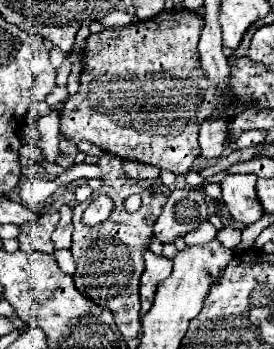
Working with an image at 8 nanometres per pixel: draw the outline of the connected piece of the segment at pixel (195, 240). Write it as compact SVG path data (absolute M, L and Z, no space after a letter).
M204 222L196 232L190 232L186 238L184 238L184 242L188 244L188 246L200 246L200 244L204 244L204 242L212 242L212 238L216 238L216 228L210 224L210 222Z

